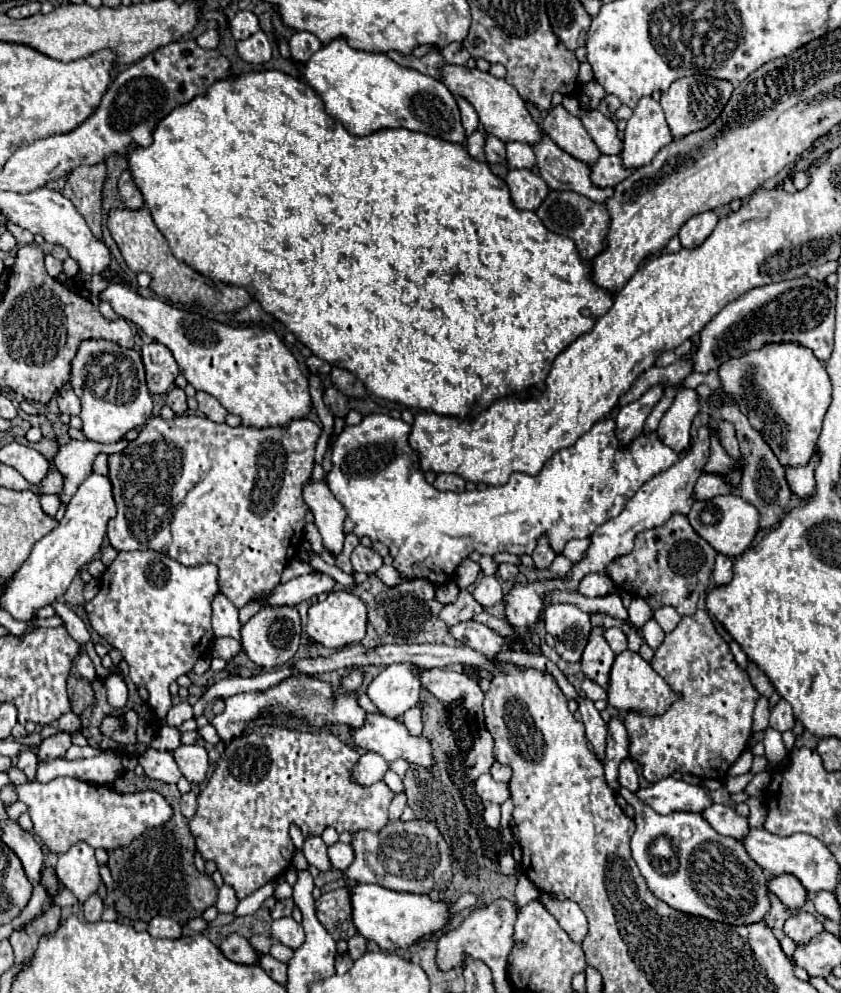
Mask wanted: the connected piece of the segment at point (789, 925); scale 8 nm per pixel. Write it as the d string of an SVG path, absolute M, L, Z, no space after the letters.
M800 910L798 914L792 914L792 916L786 920L786 924L784 924L784 934L786 934L788 938L792 938L796 946L808 944L808 942L810 942L816 934L820 934L822 930L824 930L824 928L822 928L822 922L820 922L816 916L804 912L804 910Z

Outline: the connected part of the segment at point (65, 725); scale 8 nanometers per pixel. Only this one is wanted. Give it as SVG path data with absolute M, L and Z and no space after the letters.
M66 712L58 718L60 722L60 730L62 732L68 732L68 734L74 734L80 730L80 718L74 714L74 712Z

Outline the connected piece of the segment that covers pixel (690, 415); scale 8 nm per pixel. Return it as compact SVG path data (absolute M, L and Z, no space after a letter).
M678 386L676 396L668 412L662 416L656 430L658 438L666 442L672 450L686 450L690 446L690 424L700 410L700 396L692 388Z

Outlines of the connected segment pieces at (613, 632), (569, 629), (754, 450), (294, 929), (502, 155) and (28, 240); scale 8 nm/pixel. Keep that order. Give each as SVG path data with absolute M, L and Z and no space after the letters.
M608 628L606 630L606 642L610 642L610 648L614 650L614 654L620 654L628 648L628 638L620 628Z
M550 604L544 612L546 632L556 640L554 650L566 662L580 662L586 638L590 636L590 616L572 604Z
M724 400L720 404L720 414L722 414L724 420L728 420L736 426L740 452L742 452L742 458L746 458L746 474L742 474L742 486L738 488L738 496L744 498L748 504L752 504L758 510L762 530L772 528L780 522L784 508L788 506L788 502L792 498L790 488L786 486L786 480L784 480L784 474L782 474L782 464L778 462L778 458L774 456L770 446L764 442L764 438L748 424L748 418L738 410L738 406L734 406L734 402Z
M278 918L272 922L272 938L296 950L304 942L304 930L294 918Z
M486 136L486 160L488 164L504 164L506 162L506 144L502 140L498 140L496 136Z
M8 222L8 224L6 224L6 228L16 236L18 246L26 246L26 244L32 244L32 242L34 242L34 236L32 236L28 230L24 230L24 228L20 228L20 226L12 224L12 222Z

